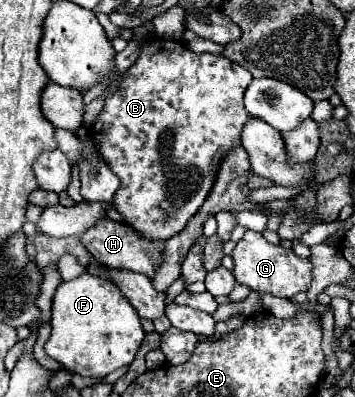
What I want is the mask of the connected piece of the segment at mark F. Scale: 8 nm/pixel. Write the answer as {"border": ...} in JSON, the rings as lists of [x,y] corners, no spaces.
{"border":[[[83,272],[79,278],[73,278],[73,280],[57,286],[55,298],[53,298],[51,328],[53,328],[51,336],[45,342],[47,356],[57,360],[65,370],[81,374],[81,376],[89,376],[89,378],[105,378],[113,370],[129,366],[145,338],[137,310],[123,298],[119,288],[113,286],[111,282],[91,276],[87,272]]]}

